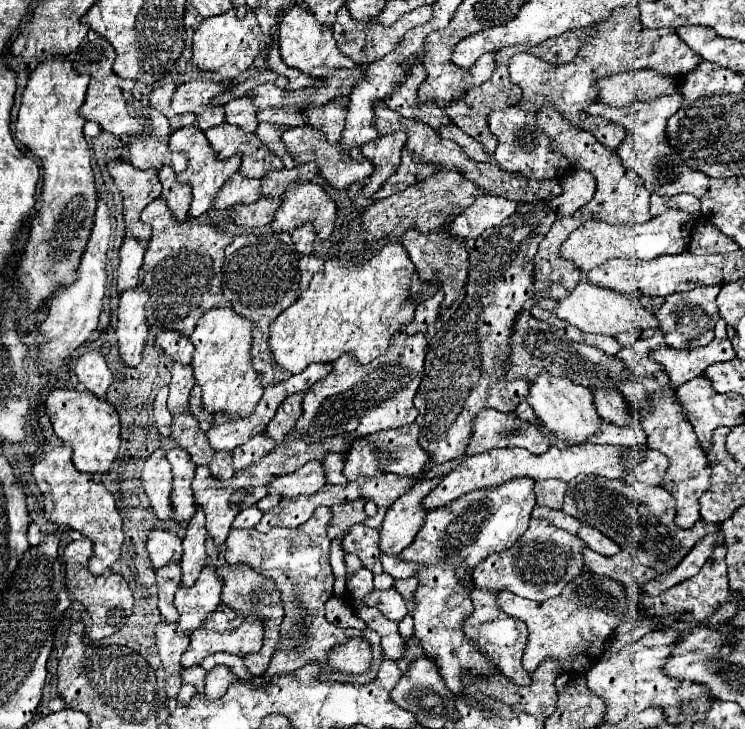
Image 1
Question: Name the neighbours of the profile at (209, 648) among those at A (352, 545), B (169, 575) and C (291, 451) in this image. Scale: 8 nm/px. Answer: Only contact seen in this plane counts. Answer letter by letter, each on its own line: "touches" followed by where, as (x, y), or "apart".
A: apart
B: apart
C: apart

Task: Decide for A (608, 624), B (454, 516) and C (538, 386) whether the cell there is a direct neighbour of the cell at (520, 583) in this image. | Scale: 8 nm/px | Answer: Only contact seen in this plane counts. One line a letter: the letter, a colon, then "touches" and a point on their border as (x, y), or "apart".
A: touches (544, 599)
B: touches (505, 549)
C: apart

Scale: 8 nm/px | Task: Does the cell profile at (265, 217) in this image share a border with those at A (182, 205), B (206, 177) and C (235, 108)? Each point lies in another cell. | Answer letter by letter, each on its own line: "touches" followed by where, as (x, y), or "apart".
A: apart
B: apart
C: apart

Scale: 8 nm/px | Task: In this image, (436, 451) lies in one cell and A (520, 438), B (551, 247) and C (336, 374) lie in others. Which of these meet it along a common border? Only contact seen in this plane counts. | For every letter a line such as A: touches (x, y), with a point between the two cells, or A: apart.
A: touches (478, 415)
B: touches (538, 247)
C: touches (419, 383)

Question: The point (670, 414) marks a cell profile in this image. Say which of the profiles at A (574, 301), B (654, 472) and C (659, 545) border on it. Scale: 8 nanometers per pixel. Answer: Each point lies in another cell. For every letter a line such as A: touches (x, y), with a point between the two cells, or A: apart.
A: touches (652, 328)
B: touches (665, 457)
C: touches (676, 511)

